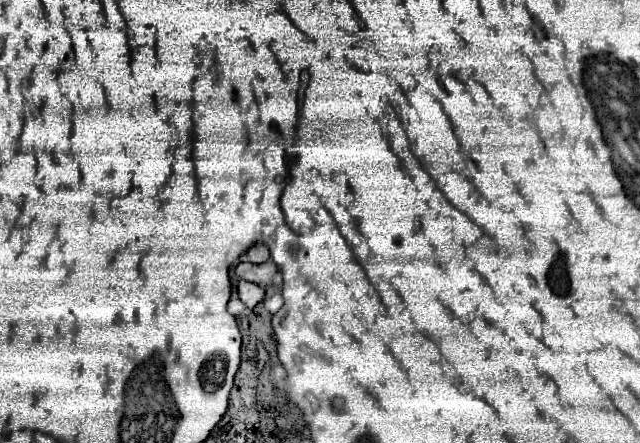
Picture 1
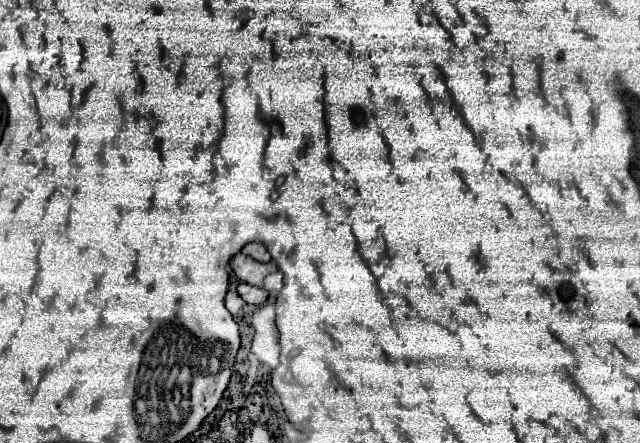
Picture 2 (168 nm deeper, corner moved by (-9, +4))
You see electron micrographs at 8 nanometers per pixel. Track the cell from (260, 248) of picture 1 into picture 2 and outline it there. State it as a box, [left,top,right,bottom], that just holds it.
[241,243,271,263]

